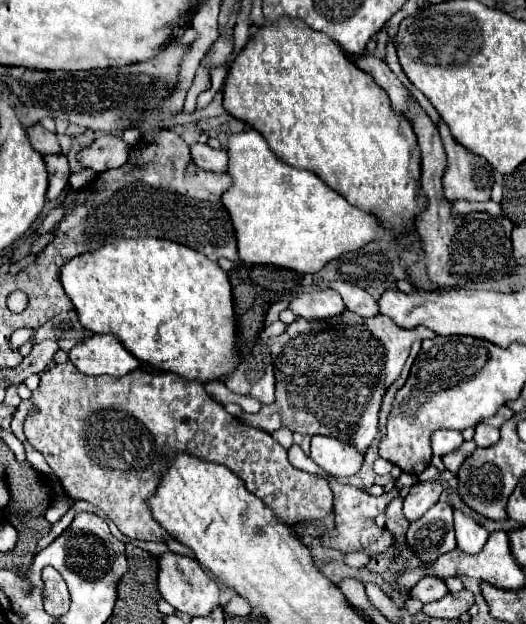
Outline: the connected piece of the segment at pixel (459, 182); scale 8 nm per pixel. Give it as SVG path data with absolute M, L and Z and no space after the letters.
M440 122L438 130L448 162L442 178L444 198L448 198L450 204L456 204L458 200L490 202L490 192L494 186L492 166L482 156L464 152L464 148L454 142L444 122Z

